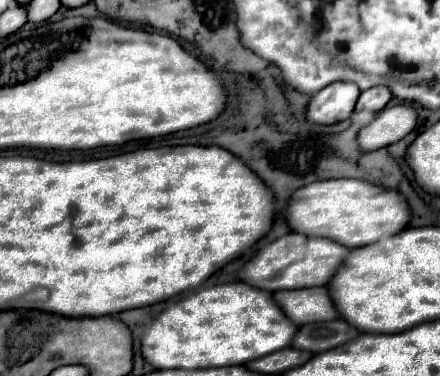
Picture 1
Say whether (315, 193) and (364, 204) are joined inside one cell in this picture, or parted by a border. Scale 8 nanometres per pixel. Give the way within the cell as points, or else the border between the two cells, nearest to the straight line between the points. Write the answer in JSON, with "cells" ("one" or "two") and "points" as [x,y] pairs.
{"cells":"one","points":[[339,190],[346,198]]}

